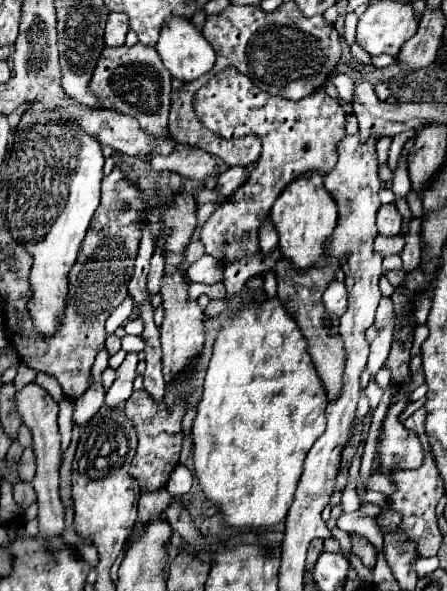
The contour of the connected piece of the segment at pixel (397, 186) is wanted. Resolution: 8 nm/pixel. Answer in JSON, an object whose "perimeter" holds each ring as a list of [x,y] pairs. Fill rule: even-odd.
{"perimeter":[[[406,155],[400,157],[398,169],[394,171],[392,191],[394,191],[394,195],[402,195],[402,197],[406,197],[408,191],[410,191],[410,177],[408,177],[408,171],[406,171]]]}

